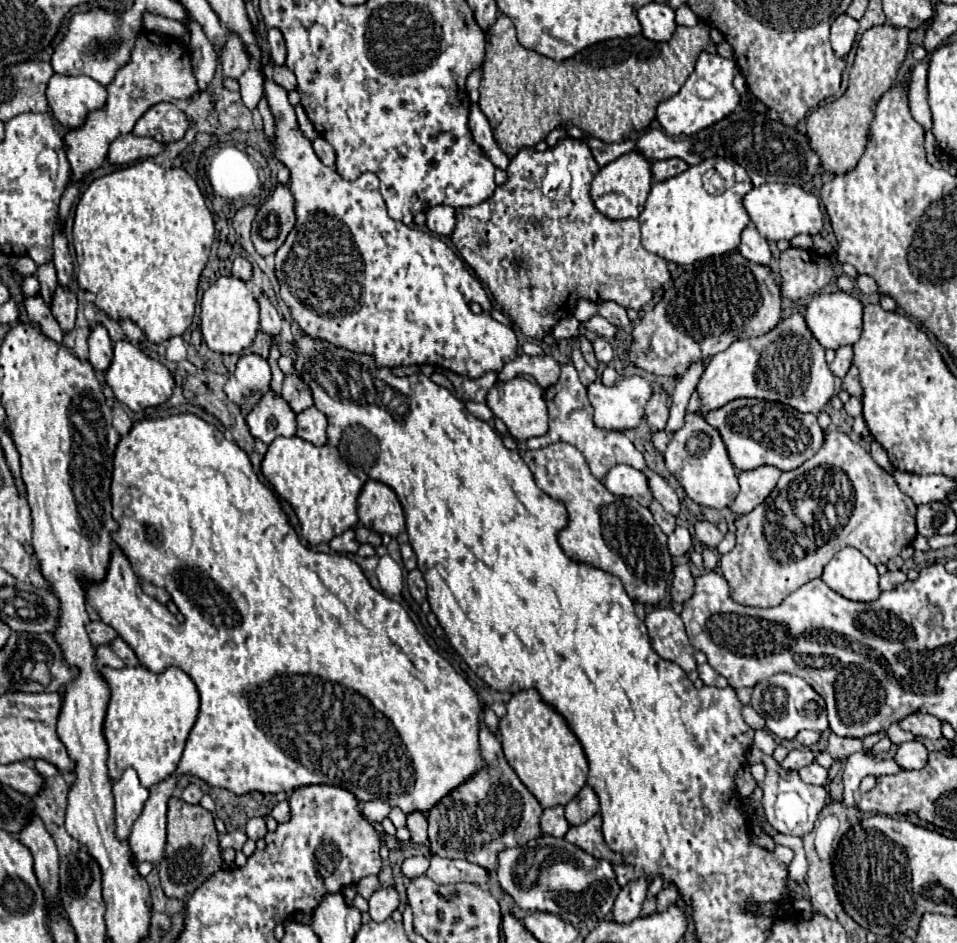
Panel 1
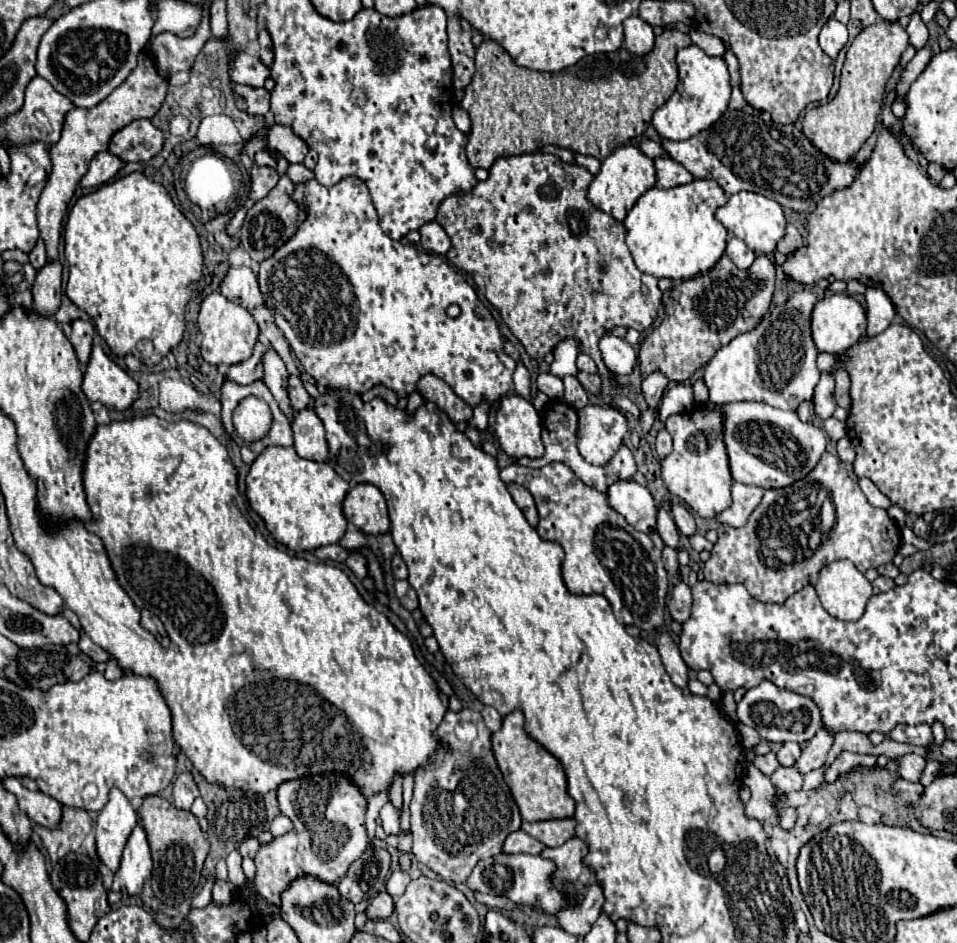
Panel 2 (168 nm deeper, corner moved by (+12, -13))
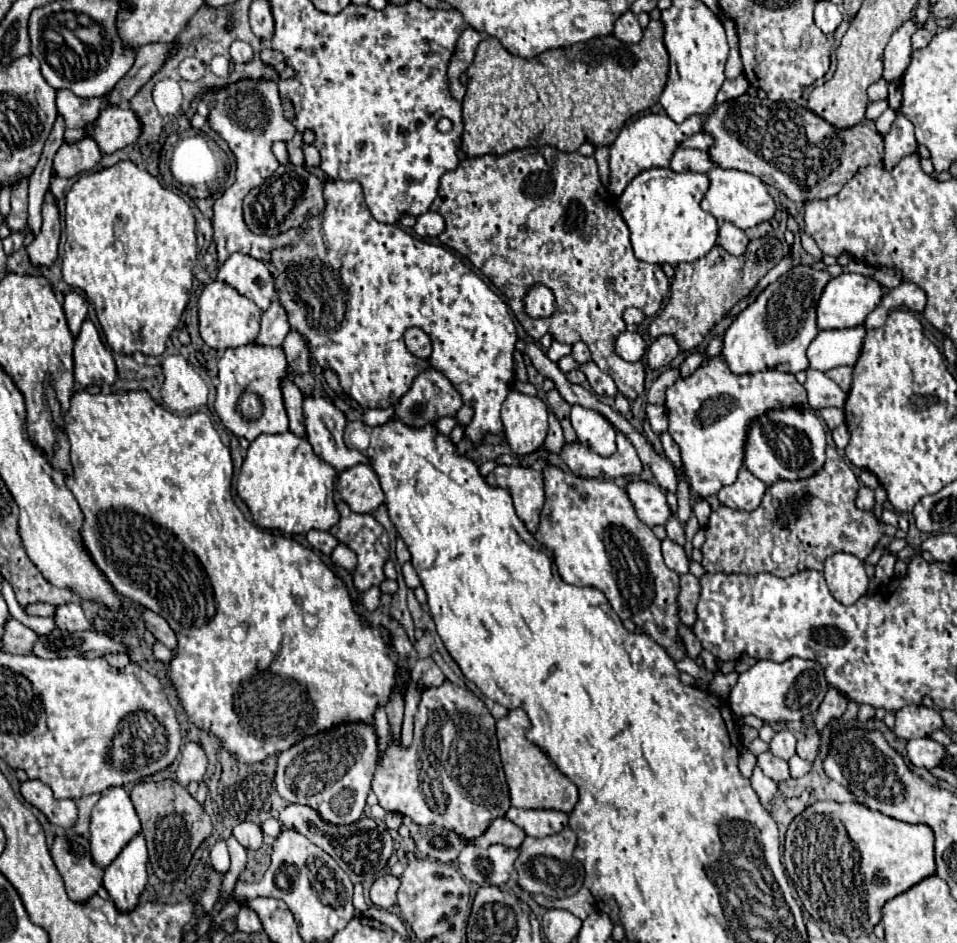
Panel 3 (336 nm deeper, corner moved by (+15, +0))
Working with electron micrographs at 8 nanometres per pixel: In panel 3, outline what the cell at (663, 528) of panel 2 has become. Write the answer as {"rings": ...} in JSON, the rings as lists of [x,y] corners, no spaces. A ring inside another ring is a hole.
{"rings":[[[671,516],[667,522],[665,522],[665,528],[667,528],[667,538],[671,538],[673,542],[681,544],[685,542],[685,534],[683,534],[683,526],[679,524],[679,520],[675,516]]]}

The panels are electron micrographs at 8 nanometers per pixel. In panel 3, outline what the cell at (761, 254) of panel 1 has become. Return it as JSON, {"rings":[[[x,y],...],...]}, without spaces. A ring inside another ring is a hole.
{"rings":[[[721,222],[719,226],[719,240],[717,240],[729,254],[741,256],[749,244],[749,238],[741,228],[737,228],[731,222]]]}

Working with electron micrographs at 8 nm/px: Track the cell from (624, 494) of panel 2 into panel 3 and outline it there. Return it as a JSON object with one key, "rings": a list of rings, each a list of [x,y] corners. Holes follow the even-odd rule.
{"rings":[[[631,480],[625,486],[625,492],[637,512],[637,518],[647,526],[665,524],[671,516],[671,510],[665,500],[665,492],[659,486],[653,486],[643,480]]]}

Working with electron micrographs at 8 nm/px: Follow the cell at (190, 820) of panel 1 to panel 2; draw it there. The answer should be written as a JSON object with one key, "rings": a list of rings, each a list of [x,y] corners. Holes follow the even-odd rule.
{"rings":[[[146,797],[144,803],[138,809],[140,823],[146,831],[152,859],[154,859],[154,871],[152,871],[152,889],[154,895],[168,905],[180,905],[186,899],[194,897],[194,889],[200,881],[200,871],[204,865],[204,859],[210,851],[210,843],[206,835],[202,833],[198,819],[184,809],[176,809],[170,801],[162,797]]]}

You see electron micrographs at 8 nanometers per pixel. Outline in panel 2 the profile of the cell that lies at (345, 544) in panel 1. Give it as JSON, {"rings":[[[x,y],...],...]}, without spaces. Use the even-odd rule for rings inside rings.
{"rings":[[[326,545],[326,547],[318,547],[314,551],[314,555],[322,561],[334,561],[334,563],[344,563],[348,557],[348,551],[340,545]]]}

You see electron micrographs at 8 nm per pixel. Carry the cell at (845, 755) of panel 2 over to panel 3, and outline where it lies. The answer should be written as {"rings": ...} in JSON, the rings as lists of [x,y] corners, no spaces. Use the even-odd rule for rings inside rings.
{"rings":[[[798,755],[789,760],[790,774],[793,778],[805,776],[811,769],[811,763],[802,760]]]}

